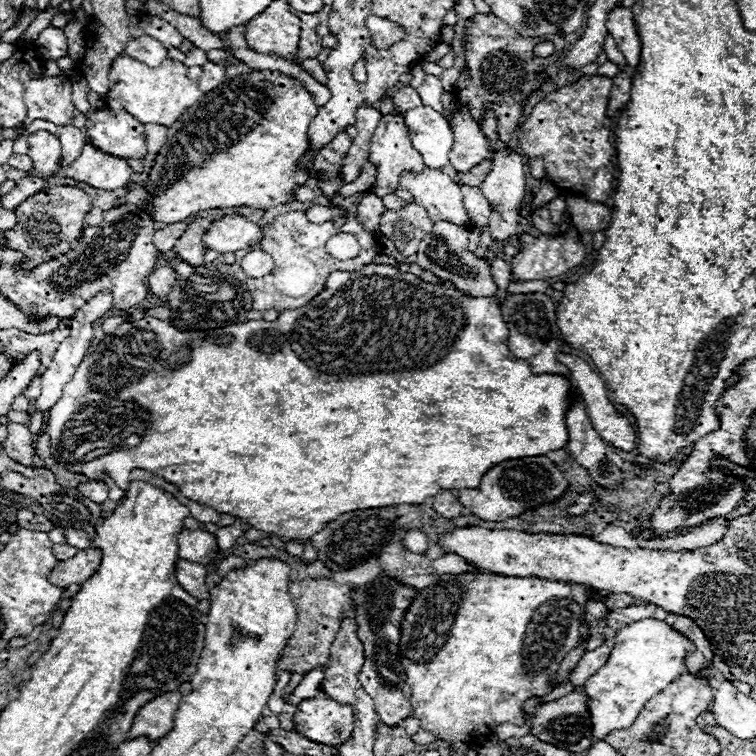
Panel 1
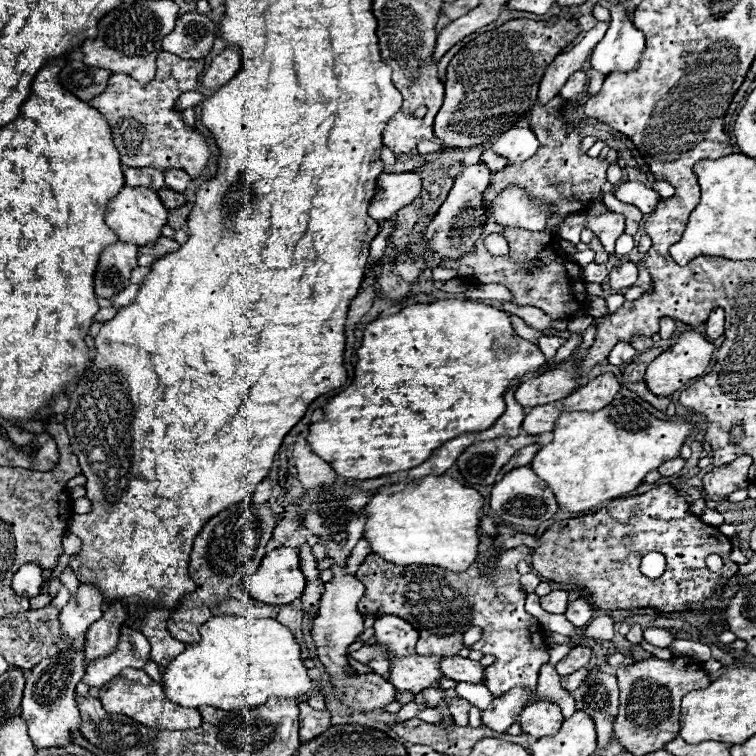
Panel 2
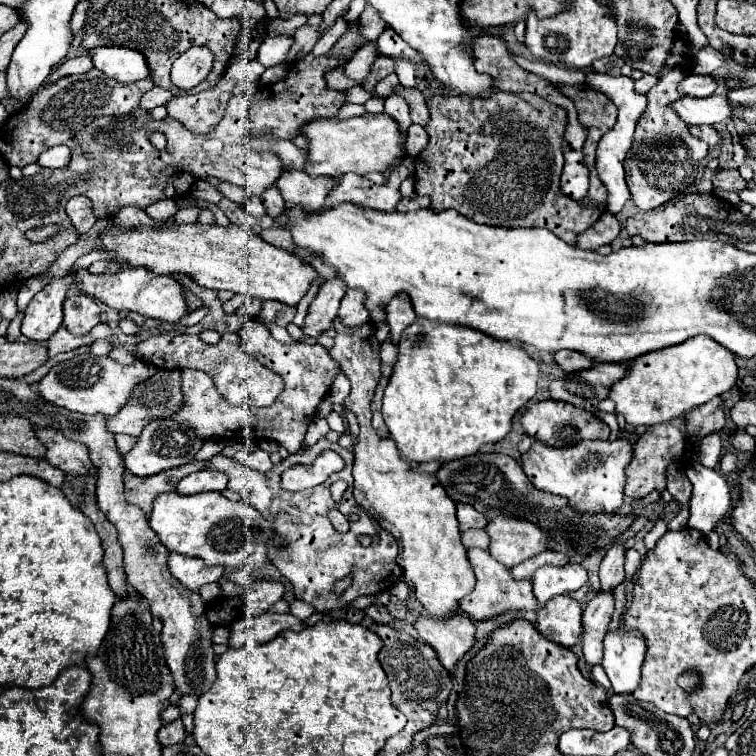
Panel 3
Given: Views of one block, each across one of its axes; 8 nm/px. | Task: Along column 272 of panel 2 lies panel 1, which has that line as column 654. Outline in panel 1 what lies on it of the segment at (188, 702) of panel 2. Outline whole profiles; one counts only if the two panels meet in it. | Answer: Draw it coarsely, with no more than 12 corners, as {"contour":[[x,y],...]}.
{"contour":[[662,620],[620,628],[582,686],[592,734],[628,728],[684,672],[692,642]]}

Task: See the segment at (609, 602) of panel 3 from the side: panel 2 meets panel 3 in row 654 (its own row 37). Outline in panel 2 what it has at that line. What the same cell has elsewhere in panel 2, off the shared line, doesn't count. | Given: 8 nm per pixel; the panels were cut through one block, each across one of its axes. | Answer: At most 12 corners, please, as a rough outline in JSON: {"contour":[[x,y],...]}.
{"contour":[[598,22],[580,44],[552,60],[540,82],[540,102],[552,100],[568,76],[584,68],[606,32]]}

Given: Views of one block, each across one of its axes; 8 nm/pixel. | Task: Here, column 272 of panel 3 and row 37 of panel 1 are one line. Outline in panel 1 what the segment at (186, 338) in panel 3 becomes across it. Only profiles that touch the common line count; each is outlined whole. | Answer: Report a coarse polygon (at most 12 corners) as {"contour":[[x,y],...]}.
{"contour":[[368,16],[366,26],[376,48],[402,40],[404,30],[380,16]]}

